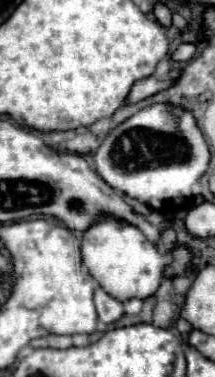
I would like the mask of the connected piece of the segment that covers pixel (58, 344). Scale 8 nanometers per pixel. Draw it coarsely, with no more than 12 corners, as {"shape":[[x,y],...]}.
{"shape":[[47,336],[49,348],[71,348],[71,336]]}

